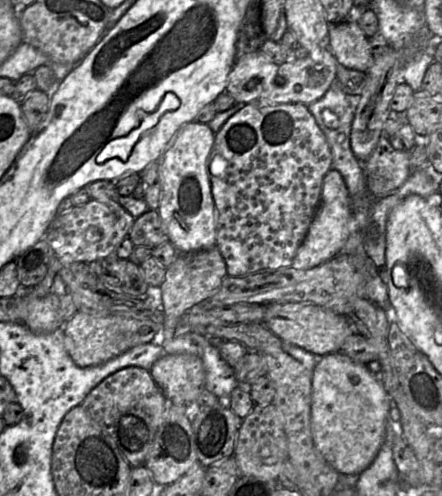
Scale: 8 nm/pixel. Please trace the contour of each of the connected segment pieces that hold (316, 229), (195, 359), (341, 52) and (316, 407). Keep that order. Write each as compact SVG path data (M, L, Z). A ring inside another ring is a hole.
M330 169L323 179L319 206L291 267L301 270L314 268L338 255L351 233L351 217L351 197L343 177L337 170Z
M166 354L149 373L170 404L178 406L194 402L205 379L202 359L195 354Z
M355 21L329 23L329 49L346 68L367 73L374 64L368 37Z
M333 352L319 357L312 370L311 433L327 463L346 475L359 475L375 459L385 436L390 397L367 368Z

